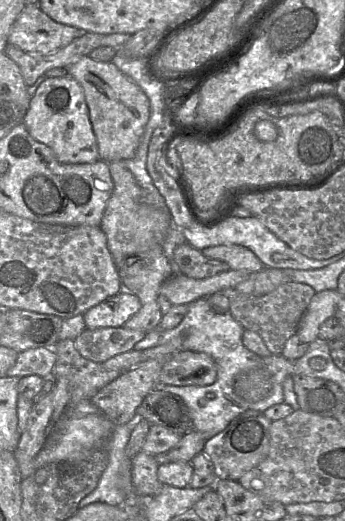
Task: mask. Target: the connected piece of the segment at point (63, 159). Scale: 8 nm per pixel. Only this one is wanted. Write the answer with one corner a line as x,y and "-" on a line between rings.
70,75
46,78
31,96
23,118
29,134
52,149
61,163
83,164
100,159
83,89

